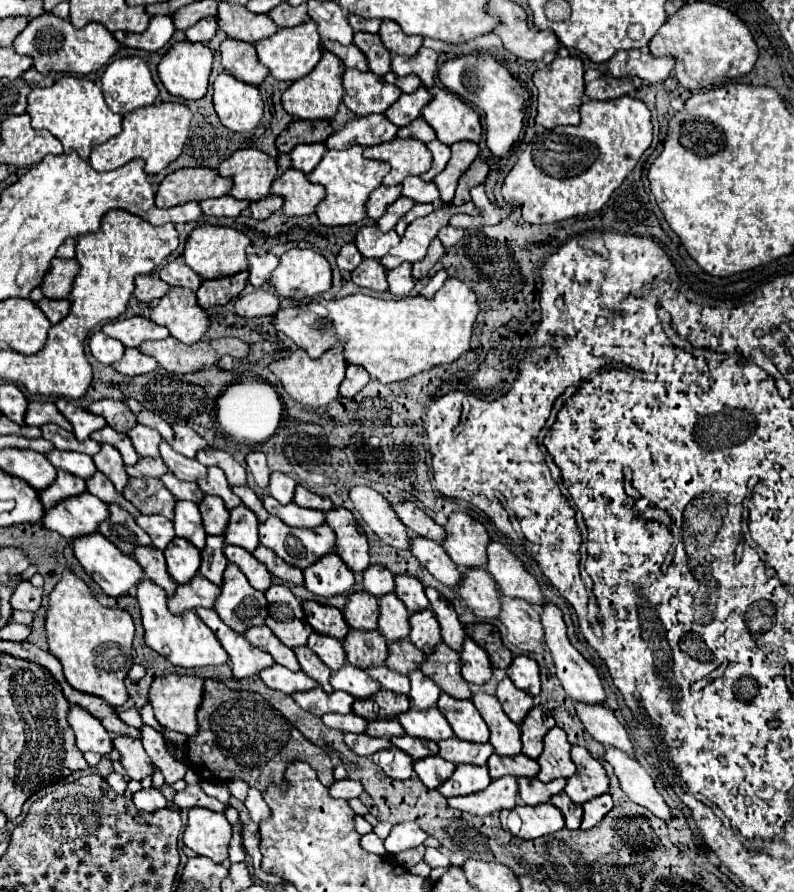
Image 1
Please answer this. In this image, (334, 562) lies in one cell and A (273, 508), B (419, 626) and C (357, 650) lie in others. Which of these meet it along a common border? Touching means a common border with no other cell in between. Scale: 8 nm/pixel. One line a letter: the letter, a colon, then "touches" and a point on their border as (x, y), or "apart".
A: apart
B: apart
C: apart

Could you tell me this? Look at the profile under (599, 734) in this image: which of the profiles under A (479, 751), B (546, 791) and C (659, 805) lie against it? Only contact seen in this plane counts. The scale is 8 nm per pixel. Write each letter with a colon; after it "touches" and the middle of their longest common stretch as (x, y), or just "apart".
A: apart
B: apart
C: touches (620, 749)

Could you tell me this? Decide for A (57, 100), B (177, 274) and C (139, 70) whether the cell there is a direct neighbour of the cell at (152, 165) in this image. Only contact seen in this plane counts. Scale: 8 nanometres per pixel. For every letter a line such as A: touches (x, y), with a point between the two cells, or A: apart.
A: touches (108, 138)
B: apart
C: touches (141, 107)

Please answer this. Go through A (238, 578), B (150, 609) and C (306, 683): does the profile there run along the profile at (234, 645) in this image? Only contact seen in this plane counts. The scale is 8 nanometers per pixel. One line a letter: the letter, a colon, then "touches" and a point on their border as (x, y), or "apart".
A: touches (226, 624)
B: touches (214, 635)
C: touches (266, 668)

